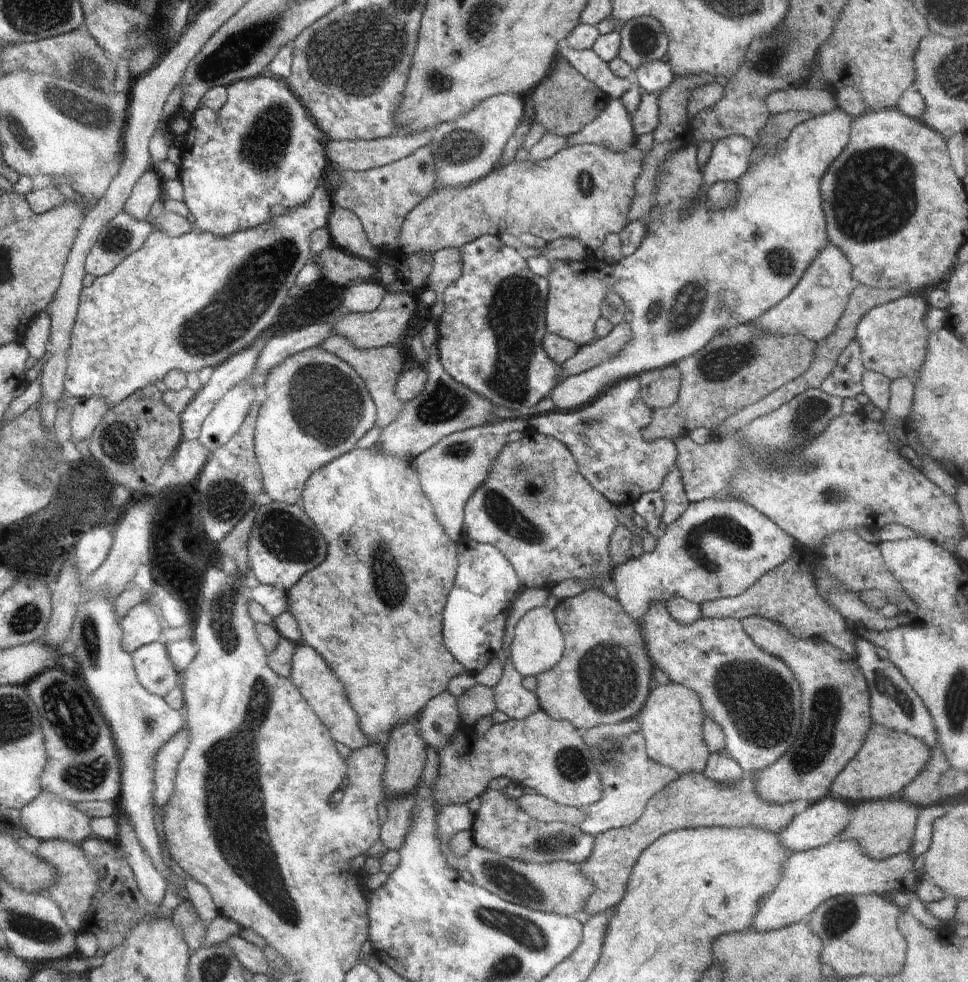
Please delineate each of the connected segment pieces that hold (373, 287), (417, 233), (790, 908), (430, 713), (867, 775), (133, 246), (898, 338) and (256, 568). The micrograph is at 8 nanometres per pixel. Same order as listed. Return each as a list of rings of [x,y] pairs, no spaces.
[[[359,280],[346,287],[342,304],[350,313],[371,313],[380,306],[385,293],[381,282]]]
[[[583,144],[583,145],[572,145],[568,146],[566,149],[560,150],[554,154],[554,156],[549,156],[546,159],[542,159],[535,163],[530,159],[524,161],[516,161],[515,159],[512,162],[506,163],[501,167],[496,166],[489,175],[479,178],[477,181],[471,182],[470,184],[466,183],[465,185],[458,185],[453,187],[442,187],[436,189],[421,200],[407,215],[405,221],[403,222],[399,243],[400,243],[400,252],[408,253],[411,252],[422,252],[423,250],[428,253],[435,253],[436,251],[454,247],[459,249],[461,246],[476,240],[478,237],[484,235],[501,235],[504,232],[510,234],[522,234],[528,232],[528,234],[534,234],[534,236],[540,236],[544,242],[549,243],[550,241],[562,238],[562,236],[570,236],[572,238],[577,238],[582,241],[582,244],[585,246],[585,250],[590,250],[592,252],[595,248],[602,247],[604,244],[604,239],[607,234],[610,233],[619,233],[624,225],[628,224],[626,220],[626,215],[631,205],[632,199],[635,195],[635,180],[641,174],[641,164],[643,162],[643,154],[640,150],[630,148],[628,151],[620,151],[619,153],[612,152],[606,147],[602,148],[598,145]]]
[[[854,839],[834,840],[831,843],[819,846],[805,851],[794,851],[790,858],[784,863],[783,879],[771,892],[765,901],[757,910],[756,916],[753,918],[753,926],[758,932],[764,932],[780,927],[804,921],[809,915],[828,898],[834,898],[846,894],[885,894],[889,896],[889,892],[904,892],[906,894],[913,892],[915,886],[919,883],[920,877],[914,868],[914,857],[911,853],[900,853],[886,857],[882,860],[872,859],[868,856],[864,849]]]
[[[448,690],[431,698],[418,714],[421,733],[427,746],[434,747],[437,752],[449,741],[449,738],[458,730],[464,729],[461,714],[457,707],[457,697]]]
[[[873,722],[862,748],[834,779],[829,795],[848,802],[900,797],[903,790],[928,764],[931,754],[932,750],[919,738]]]
[[[124,212],[113,216],[102,228],[88,253],[85,269],[96,277],[107,275],[127,256],[144,246],[153,226]]]
[[[905,294],[902,298],[871,308],[862,316],[855,330],[855,338],[861,348],[864,368],[880,373],[891,381],[900,377],[907,378],[914,386],[927,353],[930,332],[923,322],[928,309],[929,303],[919,294]]]
[[[270,501],[256,508],[247,548],[251,569],[262,585],[290,590],[304,574],[326,560],[325,538],[302,507]]]

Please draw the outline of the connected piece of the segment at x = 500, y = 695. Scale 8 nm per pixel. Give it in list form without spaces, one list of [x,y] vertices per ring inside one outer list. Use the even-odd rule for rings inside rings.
[[[507,658],[504,662],[502,678],[493,691],[495,707],[511,719],[522,720],[540,710],[537,696],[522,685],[522,679],[523,676]]]

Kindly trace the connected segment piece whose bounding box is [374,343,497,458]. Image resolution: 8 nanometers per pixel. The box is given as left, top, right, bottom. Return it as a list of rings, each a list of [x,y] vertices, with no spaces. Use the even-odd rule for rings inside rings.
[[[437,344],[427,347],[428,362],[426,370],[428,378],[424,390],[413,399],[405,402],[403,415],[384,427],[380,440],[374,446],[377,451],[392,453],[393,456],[416,458],[421,452],[438,444],[445,436],[456,431],[479,427],[497,420],[492,401],[477,395],[469,388],[456,382],[442,366],[439,359]]]

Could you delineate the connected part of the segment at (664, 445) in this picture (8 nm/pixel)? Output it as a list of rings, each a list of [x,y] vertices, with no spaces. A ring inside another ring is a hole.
[[[628,377],[625,379],[620,379],[618,382],[614,382],[613,385],[606,387],[603,390],[601,395],[596,396],[592,402],[585,404],[579,409],[574,409],[572,411],[560,411],[553,410],[547,413],[536,414],[530,417],[527,417],[529,422],[528,426],[530,432],[539,432],[546,434],[546,436],[554,436],[562,444],[565,444],[568,447],[568,450],[572,452],[575,461],[577,462],[580,474],[598,491],[602,496],[605,496],[611,503],[614,503],[617,506],[622,504],[634,504],[640,496],[646,494],[650,491],[658,491],[665,479],[665,476],[673,469],[677,459],[677,448],[676,445],[670,439],[658,439],[653,441],[647,441],[643,437],[643,428],[647,427],[652,422],[653,411],[651,408],[646,406],[646,403],[643,401],[642,395],[640,394],[640,383],[638,382],[637,377]]]

